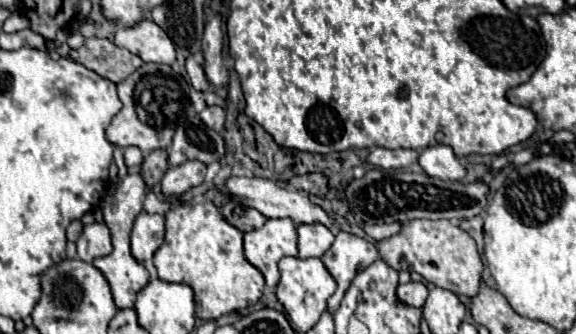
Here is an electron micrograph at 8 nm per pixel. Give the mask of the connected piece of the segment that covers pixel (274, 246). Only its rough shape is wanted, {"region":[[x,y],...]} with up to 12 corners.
{"region":[[292,220],[244,234],[244,254],[278,286],[278,260],[298,254]]}

